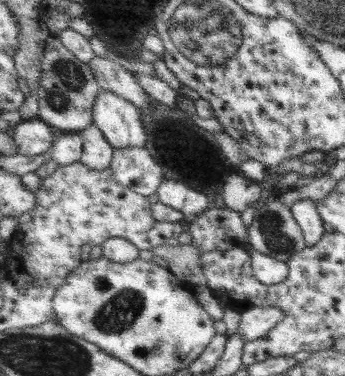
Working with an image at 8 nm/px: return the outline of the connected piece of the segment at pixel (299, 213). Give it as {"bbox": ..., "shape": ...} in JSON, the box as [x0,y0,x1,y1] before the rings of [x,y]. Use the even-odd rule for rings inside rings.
{"bbox":[292,200,327,246],"shape":[[[299,200],[292,206],[292,209],[304,230],[307,246],[318,245],[326,235],[327,229],[325,229],[325,219],[321,217],[315,201]]]}

